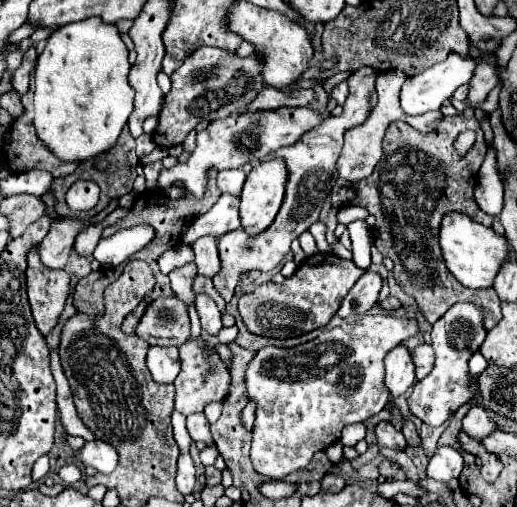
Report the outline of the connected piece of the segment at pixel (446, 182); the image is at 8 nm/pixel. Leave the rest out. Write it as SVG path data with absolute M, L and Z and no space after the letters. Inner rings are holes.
M461 114L445 116L433 134L421 134L403 120L391 122L383 138L383 158L375 166L373 174L357 184L339 178L331 194L335 208L357 204L377 218L373 244L383 256L393 260L393 276L397 284L415 298L423 318L431 324L433 308L451 308L457 302L471 302L481 308L485 330L491 330L501 320L497 292L493 288L471 290L459 284L447 270L439 248L439 230L447 212L463 212L477 222L481 216L487 216L473 198L477 172L485 152L485 136L475 118L467 120ZM463 130L475 130L477 140L471 146L471 152L461 156L453 144Z

